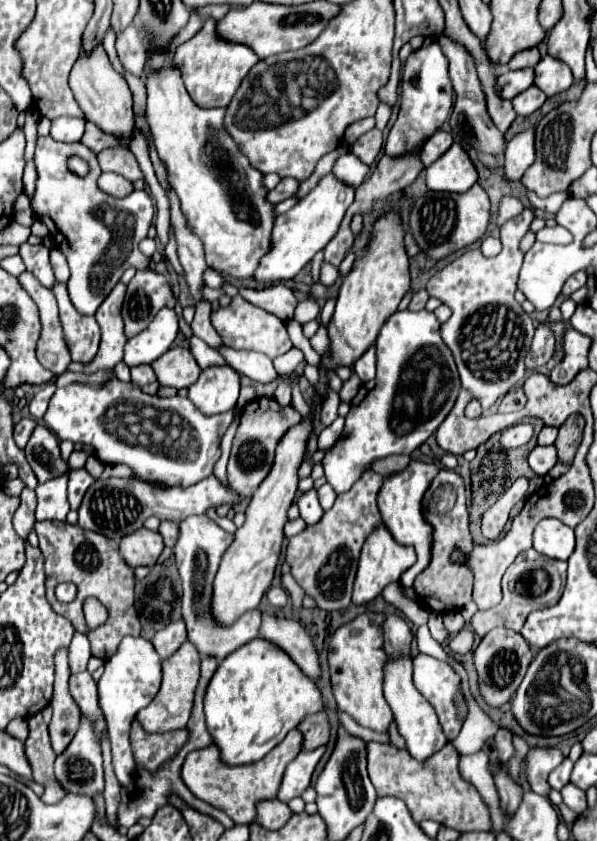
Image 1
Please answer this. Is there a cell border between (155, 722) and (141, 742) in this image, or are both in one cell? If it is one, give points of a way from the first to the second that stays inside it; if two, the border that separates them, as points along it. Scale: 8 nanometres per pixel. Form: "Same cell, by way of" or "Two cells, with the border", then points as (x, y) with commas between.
Two cells, with the border (135, 719), (140, 723), (140, 726), (142, 726), (144, 732), (147, 732), (148, 734), (165, 734), (166, 732), (173, 732), (185, 729)

